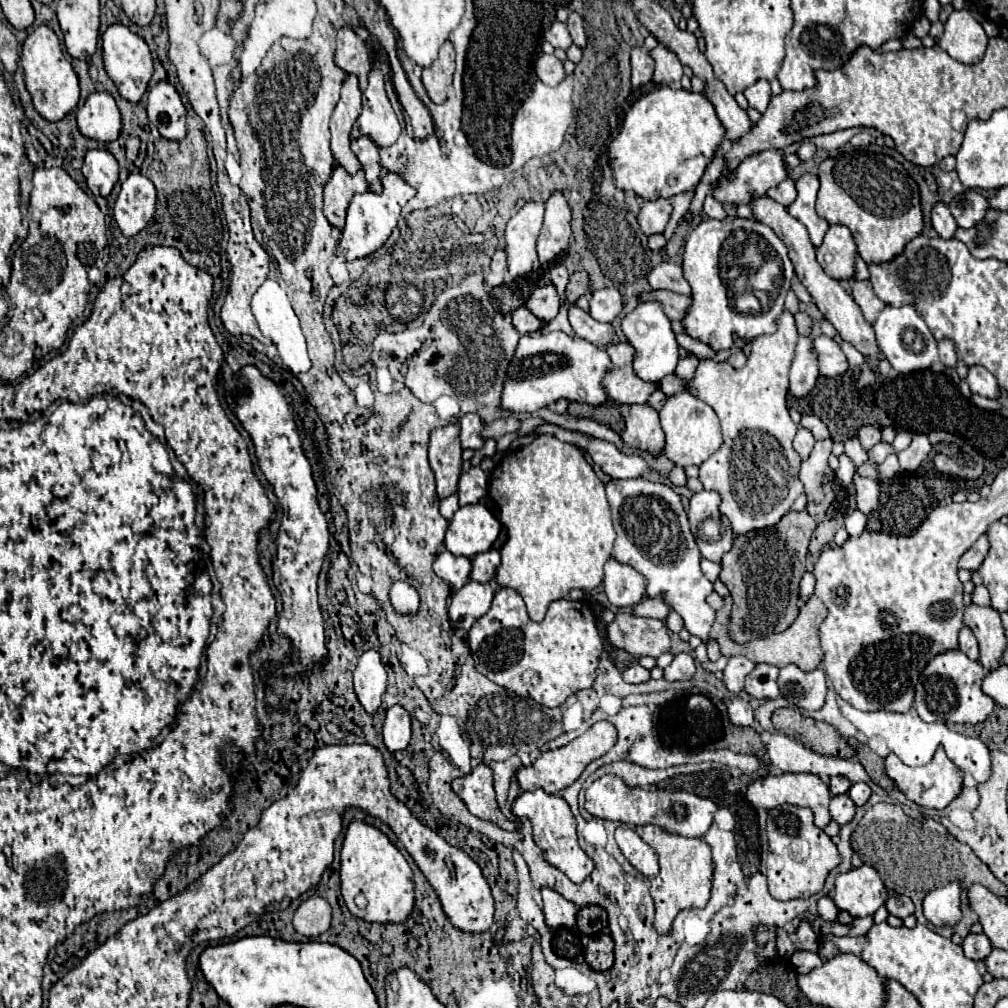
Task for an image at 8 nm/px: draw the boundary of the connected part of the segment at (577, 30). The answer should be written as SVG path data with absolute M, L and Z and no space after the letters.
M572 12L570 18L568 18L568 30L570 30L570 36L572 36L572 42L578 46L578 48L586 48L586 32L584 32L584 26L582 26L582 16Z

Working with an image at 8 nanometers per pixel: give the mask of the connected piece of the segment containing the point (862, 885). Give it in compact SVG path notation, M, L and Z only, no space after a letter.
M860 866L836 878L834 902L850 916L870 916L888 900L888 890L874 866Z

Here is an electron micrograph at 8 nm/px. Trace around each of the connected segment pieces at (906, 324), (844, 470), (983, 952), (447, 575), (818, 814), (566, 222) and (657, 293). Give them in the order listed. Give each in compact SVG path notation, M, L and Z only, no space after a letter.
M886 306L878 320L874 322L874 332L876 332L876 340L878 346L882 350L882 354L886 356L886 360L892 364L892 368L900 374L908 374L914 370L924 370L924 368L932 368L938 362L938 350L936 350L936 340L932 336L932 332L928 330L926 322L922 320L922 316L916 312L914 306Z
M840 454L840 466L838 466L838 472L836 472L836 480L846 488L850 484L850 480L854 478L854 462L846 456L846 454Z
M968 934L962 942L964 954L972 960L984 960L992 952L990 938L986 934Z
M442 550L436 556L434 562L434 572L448 582L452 588L462 588L468 580L470 580L470 572L472 572L472 560L464 558L464 556L454 556L448 550Z
M780 774L780 776L766 776L766 778L758 778L756 782L752 782L748 786L746 792L748 802L756 808L756 810L772 810L780 804L794 804L794 806L808 806L814 812L814 820L818 828L826 828L830 818L828 812L828 802L830 802L830 790L828 786L814 774Z
M556 190L548 200L546 200L546 214L544 214L544 226L538 238L538 258L540 264L546 266L550 260L560 256L562 252L568 250L568 240L570 240L570 220L572 212L570 206L560 190Z
M654 290L648 294L642 294L642 300L660 300L664 304L664 312L668 312L670 320L682 320L686 316L688 308L692 306L690 296L674 294L670 290Z

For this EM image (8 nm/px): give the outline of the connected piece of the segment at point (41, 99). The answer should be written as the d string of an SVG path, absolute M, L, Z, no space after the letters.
M46 24L36 26L28 38L22 44L22 56L20 56L22 68L24 68L24 80L26 88L32 94L36 110L50 122L62 120L72 108L76 108L78 98L80 98L80 86L78 86L78 76L70 62L64 58L64 52L60 48L60 40L54 34L52 28Z

